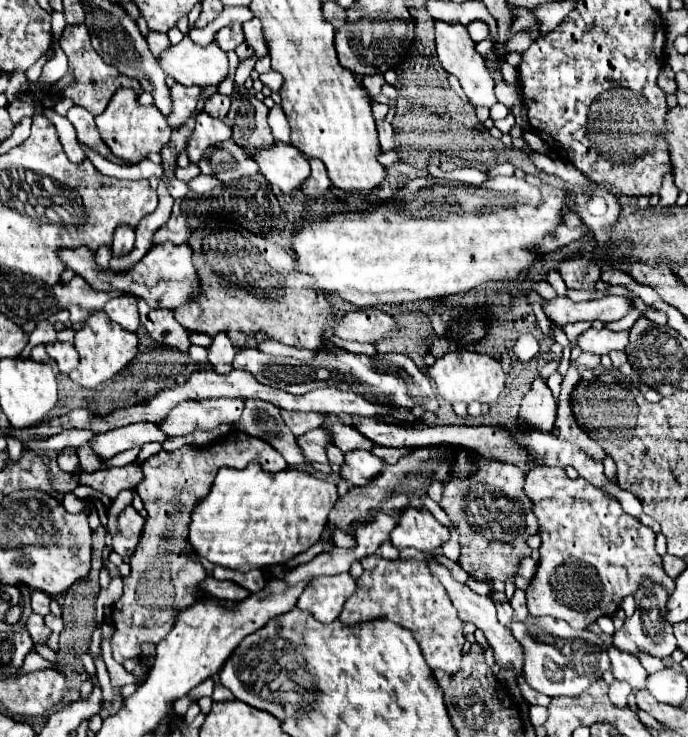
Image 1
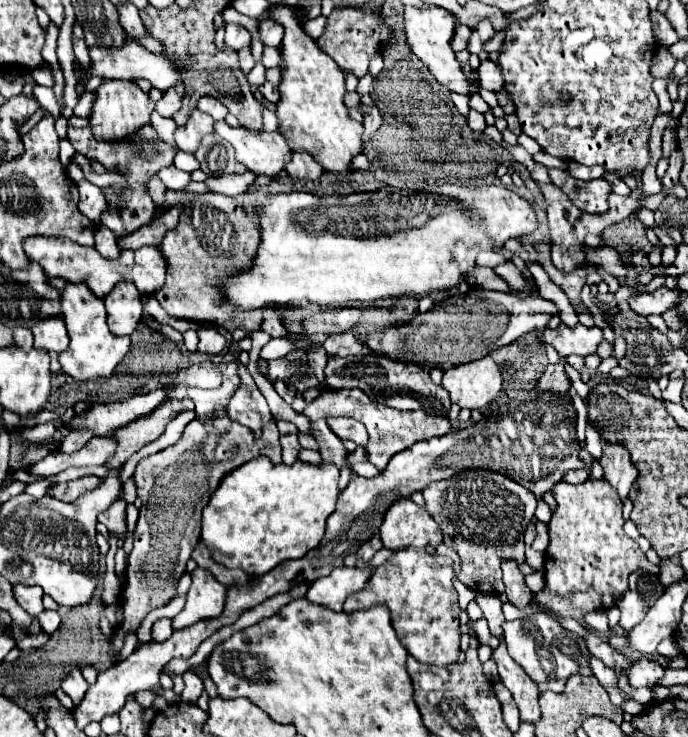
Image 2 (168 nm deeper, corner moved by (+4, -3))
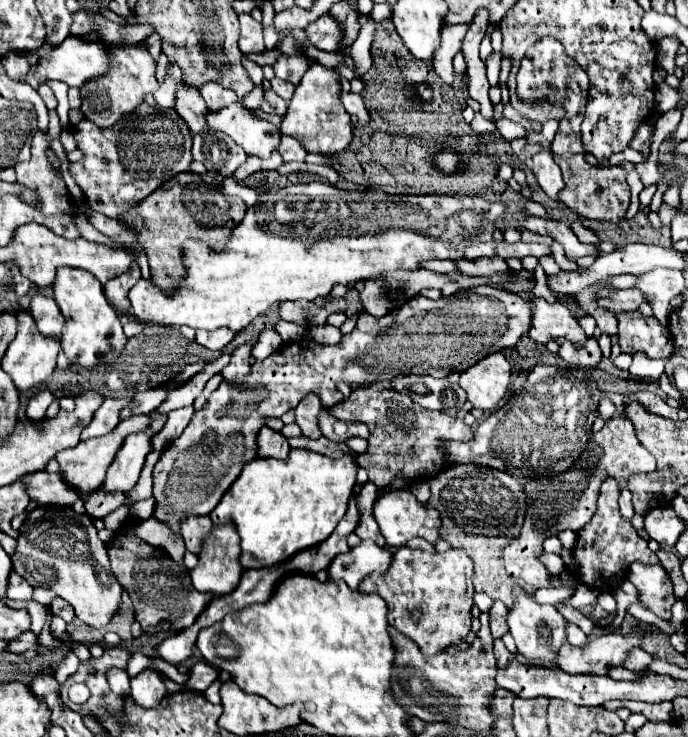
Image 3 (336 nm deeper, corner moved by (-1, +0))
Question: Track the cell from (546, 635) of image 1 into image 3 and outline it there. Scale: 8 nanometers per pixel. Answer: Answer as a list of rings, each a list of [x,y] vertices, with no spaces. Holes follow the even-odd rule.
[[[521,594],[519,600],[511,606],[507,614],[509,630],[517,642],[517,652],[525,656],[529,662],[541,662],[541,664],[553,664],[555,656],[559,656],[559,648],[567,642],[567,620],[559,616],[555,606],[549,604],[537,604],[529,596]]]

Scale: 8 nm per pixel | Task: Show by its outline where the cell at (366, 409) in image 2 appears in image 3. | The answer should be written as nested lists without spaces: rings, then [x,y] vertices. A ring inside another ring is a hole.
[[[369,384],[363,388],[353,388],[351,396],[331,408],[327,408],[331,416],[341,420],[359,420],[369,426],[369,448],[365,454],[357,456],[357,464],[367,470],[369,480],[377,488],[387,488],[395,474],[403,472],[411,482],[421,480],[421,476],[427,476],[431,470],[441,472],[439,466],[443,464],[443,454],[439,450],[439,440],[471,440],[473,432],[471,428],[459,420],[451,418],[443,412],[425,410],[419,404],[415,404],[409,396],[403,396],[395,392],[393,388],[383,388],[381,384]]]

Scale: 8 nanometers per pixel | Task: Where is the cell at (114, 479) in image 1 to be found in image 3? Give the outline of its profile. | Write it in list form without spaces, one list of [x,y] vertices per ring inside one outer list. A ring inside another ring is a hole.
[[[33,472],[27,476],[29,484],[29,496],[37,500],[41,506],[47,504],[57,504],[57,506],[69,506],[75,500],[79,500],[79,492],[71,488],[63,476],[59,474],[49,474],[49,472]]]

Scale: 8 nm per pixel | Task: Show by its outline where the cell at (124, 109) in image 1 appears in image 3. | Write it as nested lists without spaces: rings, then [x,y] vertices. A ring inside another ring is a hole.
[[[133,44],[129,48],[115,46],[111,50],[111,70],[105,76],[99,76],[99,78],[83,84],[81,112],[85,114],[87,120],[95,122],[99,128],[111,128],[123,116],[129,116],[131,112],[135,112],[135,108],[145,102],[145,96],[149,92],[155,92],[157,88],[159,88],[159,84],[155,80],[153,58],[139,44]]]

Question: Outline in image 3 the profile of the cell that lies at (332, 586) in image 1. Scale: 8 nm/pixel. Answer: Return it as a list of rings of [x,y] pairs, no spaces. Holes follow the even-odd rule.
[[[363,540],[347,554],[339,554],[327,572],[329,580],[343,580],[349,588],[357,588],[369,574],[385,574],[391,564],[391,552],[379,548],[373,540]]]

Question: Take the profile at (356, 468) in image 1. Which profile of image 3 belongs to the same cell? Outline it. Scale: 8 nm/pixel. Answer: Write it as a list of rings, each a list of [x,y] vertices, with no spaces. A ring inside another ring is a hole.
[[[311,392],[297,404],[295,422],[301,426],[303,436],[307,436],[311,440],[321,438],[321,432],[319,432],[319,412],[321,410],[323,410],[323,406],[321,406],[319,396],[315,396]]]

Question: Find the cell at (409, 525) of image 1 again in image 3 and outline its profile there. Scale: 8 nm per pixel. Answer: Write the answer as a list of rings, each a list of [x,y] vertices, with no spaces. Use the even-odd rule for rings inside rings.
[[[391,490],[391,492],[381,494],[375,502],[373,516],[375,516],[379,530],[385,536],[387,544],[393,548],[405,546],[415,536],[421,536],[431,544],[435,544],[439,540],[439,524],[441,524],[439,512],[435,508],[431,508],[429,504],[417,502],[417,498],[409,490]]]

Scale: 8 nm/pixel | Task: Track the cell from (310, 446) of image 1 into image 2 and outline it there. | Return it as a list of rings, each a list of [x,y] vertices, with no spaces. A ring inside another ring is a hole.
[[[282,435],[280,445],[282,445],[282,463],[292,465],[298,459],[298,451],[300,451],[298,437],[296,435]]]

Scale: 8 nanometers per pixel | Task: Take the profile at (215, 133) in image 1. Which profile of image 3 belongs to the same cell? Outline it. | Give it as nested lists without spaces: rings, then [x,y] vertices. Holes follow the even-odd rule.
[[[183,86],[179,92],[177,92],[177,102],[175,102],[175,110],[179,112],[179,116],[183,116],[187,128],[191,128],[191,136],[203,132],[207,128],[207,104],[205,100],[201,98],[199,90],[195,88],[187,88]]]

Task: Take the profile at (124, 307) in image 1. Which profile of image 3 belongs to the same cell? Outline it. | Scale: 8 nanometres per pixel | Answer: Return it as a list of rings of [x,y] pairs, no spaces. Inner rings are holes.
[[[131,266],[129,270],[120,276],[117,276],[111,282],[104,285],[104,292],[107,294],[107,300],[115,306],[117,312],[125,312],[129,308],[127,292],[137,284],[141,278],[139,266]]]

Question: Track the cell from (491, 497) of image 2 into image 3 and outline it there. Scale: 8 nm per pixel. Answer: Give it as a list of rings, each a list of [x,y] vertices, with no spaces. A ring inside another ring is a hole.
[[[471,464],[451,466],[437,474],[429,484],[429,504],[441,514],[441,538],[455,548],[463,548],[475,564],[475,592],[485,592],[493,600],[501,600],[511,608],[511,590],[515,586],[515,580],[507,576],[501,552],[509,540],[515,540],[515,536],[519,536],[523,528],[527,512],[527,494],[523,490],[523,484],[511,474],[491,468],[475,468]],[[479,532],[489,534],[485,536]]]

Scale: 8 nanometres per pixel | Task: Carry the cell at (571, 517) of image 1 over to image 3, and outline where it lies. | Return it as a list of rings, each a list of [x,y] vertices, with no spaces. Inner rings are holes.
[[[607,478],[601,482],[599,496],[597,496],[597,510],[593,518],[577,530],[577,540],[573,546],[573,558],[575,566],[569,570],[571,576],[589,586],[589,588],[603,588],[609,590],[613,586],[619,586],[621,580],[627,574],[627,568],[633,562],[645,562],[645,564],[657,564],[657,556],[647,548],[647,540],[643,540],[637,530],[631,526],[629,520],[625,520],[619,514],[619,484],[613,478]],[[593,582],[607,582],[607,584],[593,584]]]

